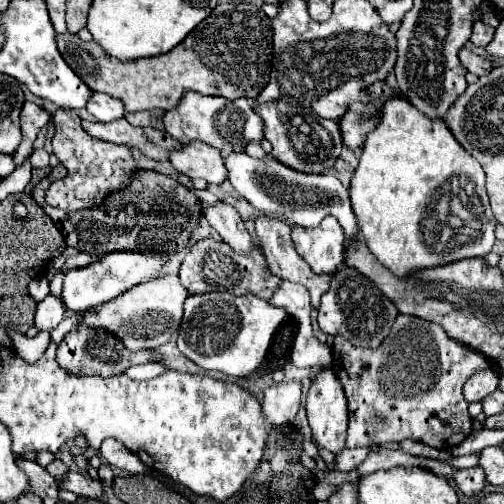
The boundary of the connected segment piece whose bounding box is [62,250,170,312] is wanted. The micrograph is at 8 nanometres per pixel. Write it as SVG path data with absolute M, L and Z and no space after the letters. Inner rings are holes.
M118 250L100 256L100 260L66 272L64 288L62 288L62 302L72 312L90 310L92 306L102 306L110 302L110 298L118 298L124 290L132 286L144 284L144 280L152 280L162 276L162 268L170 262L168 252L142 252L142 250Z

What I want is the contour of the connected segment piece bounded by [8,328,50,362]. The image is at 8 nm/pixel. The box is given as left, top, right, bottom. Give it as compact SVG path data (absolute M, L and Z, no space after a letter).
M10 328L10 340L12 340L12 346L16 350L16 354L20 354L20 358L24 358L26 362L34 362L40 358L40 354L44 352L46 344L50 342L50 333L43 331L34 338L28 338L26 334L16 334L16 330Z

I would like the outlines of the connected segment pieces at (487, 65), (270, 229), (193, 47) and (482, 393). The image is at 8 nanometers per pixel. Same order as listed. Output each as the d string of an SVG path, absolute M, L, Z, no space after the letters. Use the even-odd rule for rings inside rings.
M462 48L458 56L460 56L462 66L464 66L468 72L476 74L476 76L484 76L484 74L488 74L488 72L492 70L492 62L490 62L488 58L482 58L482 56L470 52L468 48Z
M258 216L256 218L256 234L262 242L262 252L264 252L264 258L268 262L268 268L274 276L278 276L280 280L288 280L288 282L296 282L296 284L302 284L308 288L310 292L310 298L312 298L312 306L318 308L320 306L320 296L328 290L330 282L332 282L332 274L324 274L324 276L318 276L310 270L310 266L304 262L304 258L300 258L300 254L296 252L296 248L292 248L292 228L278 220L278 218L268 218L268 216Z
M224 2L218 4L212 14L176 46L176 50L170 50L168 54L160 54L160 58L140 58L138 62L120 62L116 58L110 58L100 44L84 42L76 34L58 34L56 36L58 50L66 64L86 82L86 86L94 92L110 94L124 102L126 112L138 112L138 110L172 110L176 108L180 96L186 90L194 90L198 94L210 94L210 96L224 96L224 98L250 98L254 100L260 90L268 84L270 68L272 68L272 20L256 6L248 2Z
M492 370L476 372L464 384L464 398L466 402L480 402L488 394L492 394L496 388L498 388L498 376Z

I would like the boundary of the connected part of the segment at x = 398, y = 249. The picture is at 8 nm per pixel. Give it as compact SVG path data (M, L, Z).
M392 96L384 102L376 128L368 134L360 164L350 182L352 210L362 238L370 252L396 276L408 276L414 270L440 266L446 262L486 256L494 246L494 214L484 188L486 174L462 146L452 138L442 118L420 114L406 98Z

